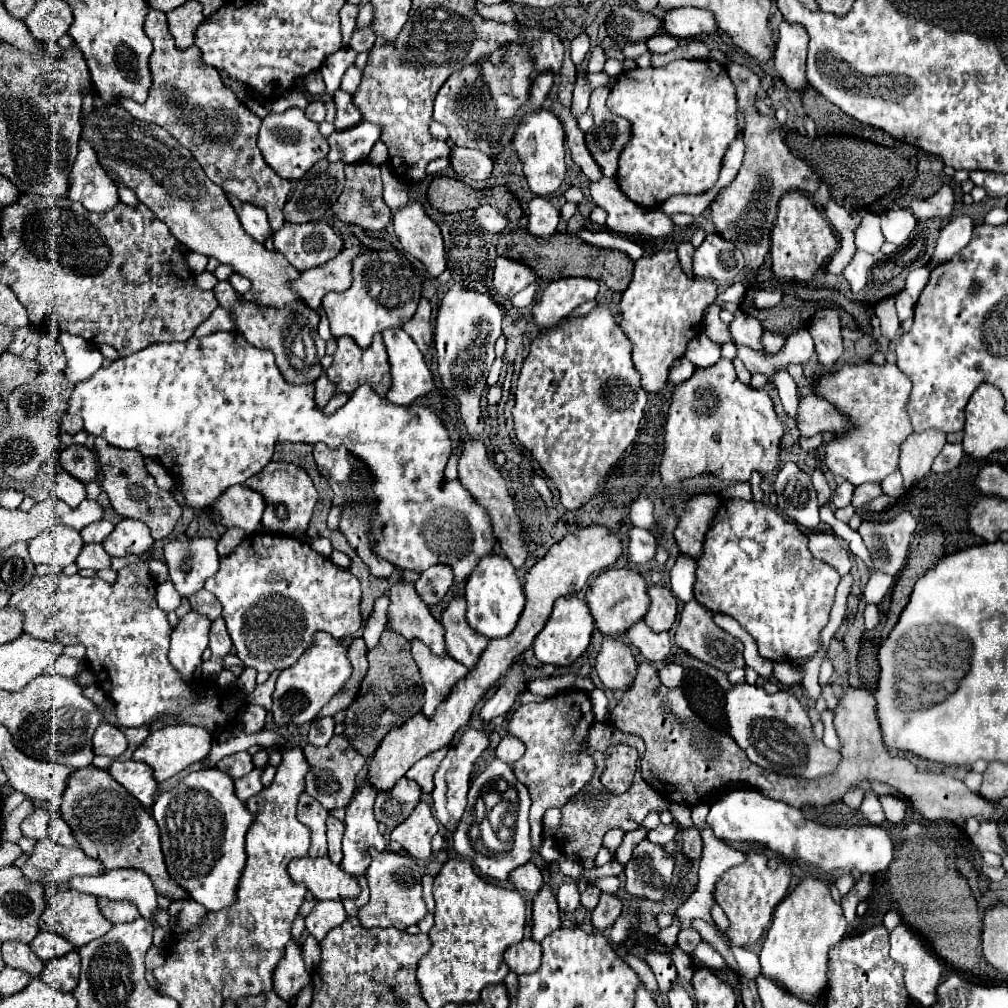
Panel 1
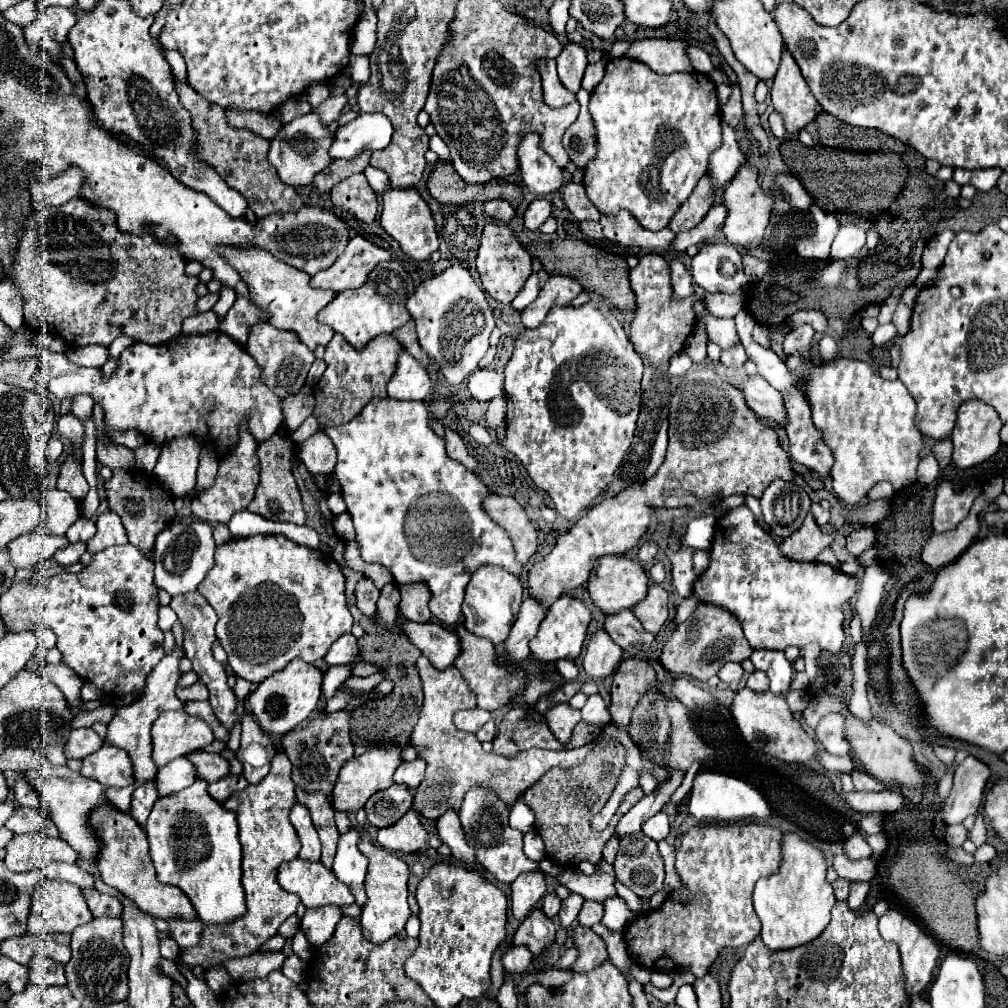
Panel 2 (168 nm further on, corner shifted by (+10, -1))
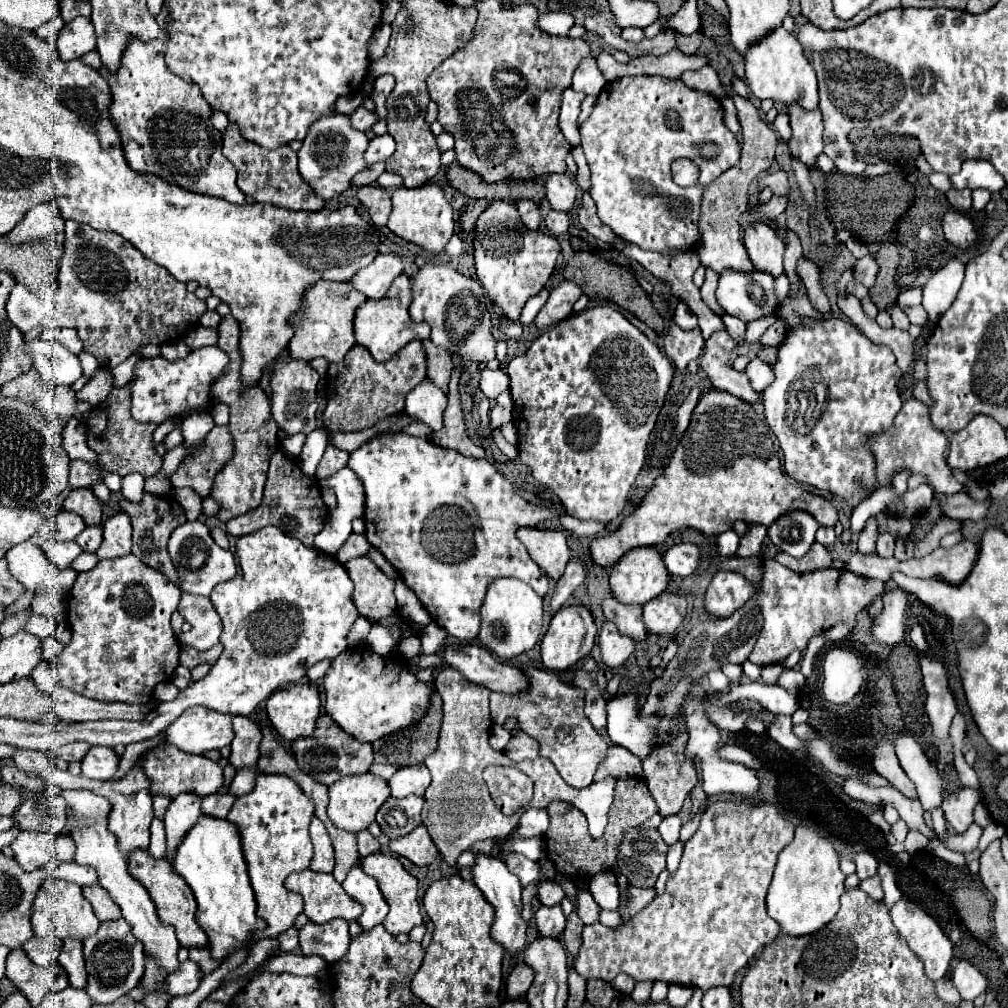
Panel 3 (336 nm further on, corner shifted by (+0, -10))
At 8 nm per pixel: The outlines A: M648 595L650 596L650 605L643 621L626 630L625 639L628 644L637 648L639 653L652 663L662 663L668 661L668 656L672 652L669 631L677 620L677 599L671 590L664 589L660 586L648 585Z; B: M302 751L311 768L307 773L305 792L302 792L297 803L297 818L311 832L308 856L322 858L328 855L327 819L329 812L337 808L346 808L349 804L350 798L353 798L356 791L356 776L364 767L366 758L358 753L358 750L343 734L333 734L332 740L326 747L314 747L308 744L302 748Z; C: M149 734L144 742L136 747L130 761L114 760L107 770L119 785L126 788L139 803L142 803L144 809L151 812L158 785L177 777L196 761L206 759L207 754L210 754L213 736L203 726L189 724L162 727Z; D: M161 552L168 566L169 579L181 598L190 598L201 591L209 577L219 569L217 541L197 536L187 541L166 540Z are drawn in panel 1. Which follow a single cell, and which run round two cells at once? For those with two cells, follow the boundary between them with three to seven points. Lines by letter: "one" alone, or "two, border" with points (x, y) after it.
A: two, border (644, 620), (652, 630), (665, 630), (667, 632)
B: two, border (305, 792), (317, 801), (328, 812)
C: two, border (131, 760), (147, 764), (154, 778), (159, 783)
D: one

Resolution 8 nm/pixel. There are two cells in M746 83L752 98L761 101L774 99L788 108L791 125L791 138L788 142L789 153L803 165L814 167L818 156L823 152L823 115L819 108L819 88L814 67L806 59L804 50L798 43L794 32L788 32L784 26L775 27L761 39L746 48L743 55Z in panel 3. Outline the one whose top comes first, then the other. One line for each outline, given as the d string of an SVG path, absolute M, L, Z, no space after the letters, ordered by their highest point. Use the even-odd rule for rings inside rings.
M782 25L775 27L750 44L743 58L746 61L745 81L756 101L770 98L775 102L782 102L784 106L798 101L804 109L819 108L819 88L814 67L810 60L806 59L794 32L788 32Z
M798 101L787 105L791 125L789 153L803 165L814 167L823 152L823 115L820 108L804 109Z

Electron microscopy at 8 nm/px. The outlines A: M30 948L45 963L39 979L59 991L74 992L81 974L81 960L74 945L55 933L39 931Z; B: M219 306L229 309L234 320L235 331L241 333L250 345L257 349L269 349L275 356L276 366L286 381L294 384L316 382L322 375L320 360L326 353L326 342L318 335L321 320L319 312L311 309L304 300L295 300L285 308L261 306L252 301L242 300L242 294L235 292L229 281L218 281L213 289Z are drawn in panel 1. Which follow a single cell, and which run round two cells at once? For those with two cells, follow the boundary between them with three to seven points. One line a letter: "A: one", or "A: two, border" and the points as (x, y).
A: two, border (74, 950), (56, 956), (45, 963)
B: one

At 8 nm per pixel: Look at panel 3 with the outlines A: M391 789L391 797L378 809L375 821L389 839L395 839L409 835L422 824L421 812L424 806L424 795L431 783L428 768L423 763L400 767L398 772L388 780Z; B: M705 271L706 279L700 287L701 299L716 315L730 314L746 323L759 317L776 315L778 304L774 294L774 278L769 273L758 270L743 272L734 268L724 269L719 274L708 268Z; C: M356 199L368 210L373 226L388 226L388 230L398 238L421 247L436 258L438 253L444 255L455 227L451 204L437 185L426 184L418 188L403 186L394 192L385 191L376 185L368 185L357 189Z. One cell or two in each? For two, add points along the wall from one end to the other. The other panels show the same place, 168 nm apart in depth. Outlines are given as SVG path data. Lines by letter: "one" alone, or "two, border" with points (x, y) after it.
A: two, border (391, 796), (397, 798), (410, 794), (423, 796)
B: two, border (719, 274), (714, 296), (718, 305), (725, 313)
C: two, border (391, 192), (391, 206), (387, 225)

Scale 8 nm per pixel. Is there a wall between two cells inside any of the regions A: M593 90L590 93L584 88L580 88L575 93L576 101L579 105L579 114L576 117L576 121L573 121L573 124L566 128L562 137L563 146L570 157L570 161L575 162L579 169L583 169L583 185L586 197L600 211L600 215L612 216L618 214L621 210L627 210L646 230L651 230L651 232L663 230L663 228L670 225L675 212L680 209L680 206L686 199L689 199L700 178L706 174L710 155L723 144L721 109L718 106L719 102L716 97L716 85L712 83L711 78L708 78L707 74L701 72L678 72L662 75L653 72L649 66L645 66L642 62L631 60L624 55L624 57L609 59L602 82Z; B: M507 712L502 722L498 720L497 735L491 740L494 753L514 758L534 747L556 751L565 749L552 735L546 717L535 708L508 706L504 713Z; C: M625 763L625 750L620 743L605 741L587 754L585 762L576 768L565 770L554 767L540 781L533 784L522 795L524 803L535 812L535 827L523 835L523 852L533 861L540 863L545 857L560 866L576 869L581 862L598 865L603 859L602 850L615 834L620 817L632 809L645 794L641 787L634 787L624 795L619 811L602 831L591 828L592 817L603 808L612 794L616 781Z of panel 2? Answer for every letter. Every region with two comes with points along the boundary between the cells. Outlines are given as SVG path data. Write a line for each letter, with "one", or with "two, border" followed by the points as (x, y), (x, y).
A: two, border (591, 93), (588, 101), (588, 111), (595, 130), (595, 154), (583, 169)
B: one
C: two, border (534, 828), (541, 837), (545, 856)

